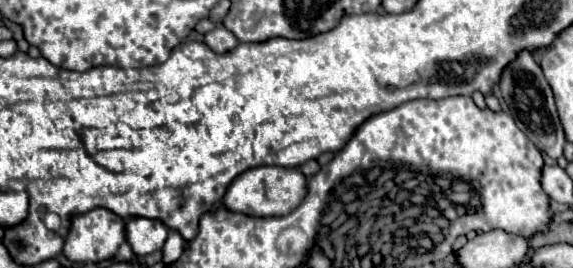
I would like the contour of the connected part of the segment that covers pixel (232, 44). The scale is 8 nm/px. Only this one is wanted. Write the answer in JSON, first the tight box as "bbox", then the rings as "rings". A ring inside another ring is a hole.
{"bbox":[205,27,237,53],"rings":[[[215,27],[213,31],[209,31],[207,35],[205,35],[205,43],[215,51],[215,53],[227,53],[227,51],[233,51],[235,47],[237,47],[237,37],[231,33],[231,31],[227,31],[225,27]]]}

